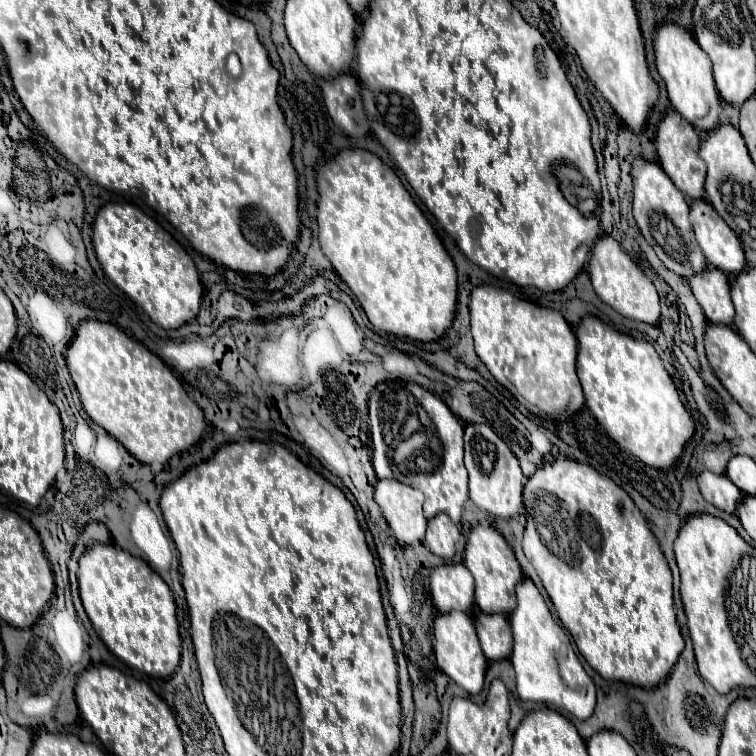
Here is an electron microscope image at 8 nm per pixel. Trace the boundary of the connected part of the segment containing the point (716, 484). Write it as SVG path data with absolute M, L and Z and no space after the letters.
M702 471L698 477L698 487L702 497L712 503L714 507L726 511L726 513L736 513L736 505L742 499L742 491L722 473L712 473L712 471Z

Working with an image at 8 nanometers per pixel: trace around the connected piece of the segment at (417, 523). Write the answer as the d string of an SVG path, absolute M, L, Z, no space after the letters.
M378 479L374 499L400 545L412 545L424 539L426 517L422 513L424 495L420 491L396 479Z

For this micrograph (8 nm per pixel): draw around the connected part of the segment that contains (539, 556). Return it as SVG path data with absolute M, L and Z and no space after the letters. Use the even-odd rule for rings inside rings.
M556 459L552 463L546 463L544 467L540 467L532 477L528 477L528 481L524 485L524 509L526 509L526 519L528 519L526 521L526 529L524 529L524 539L522 539L524 555L528 557L532 567L536 569L538 577L542 579L544 589L550 595L562 625L572 633L572 637L574 637L580 653L586 657L586 661L604 679L610 679L610 681L624 681L624 683L640 685L640 687L652 687L652 685L662 683L670 675L678 655L682 653L684 639L682 639L680 629L676 625L676 611L674 611L674 601L672 601L672 593L674 593L672 571L670 571L670 567L666 563L666 557L664 557L656 537L652 535L650 527L646 525L642 513L636 509L636 505L630 499L630 495L622 487L618 487L610 477L600 475L588 463L578 463L574 459Z

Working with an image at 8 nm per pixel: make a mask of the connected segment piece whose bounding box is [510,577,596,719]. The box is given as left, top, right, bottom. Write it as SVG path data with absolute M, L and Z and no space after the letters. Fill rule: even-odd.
M524 577L516 587L518 605L510 613L510 627L514 635L514 649L510 661L516 671L516 693L522 701L546 703L568 711L578 719L588 719L596 705L596 687L584 671L572 641L564 629L552 619L540 591L532 579Z

